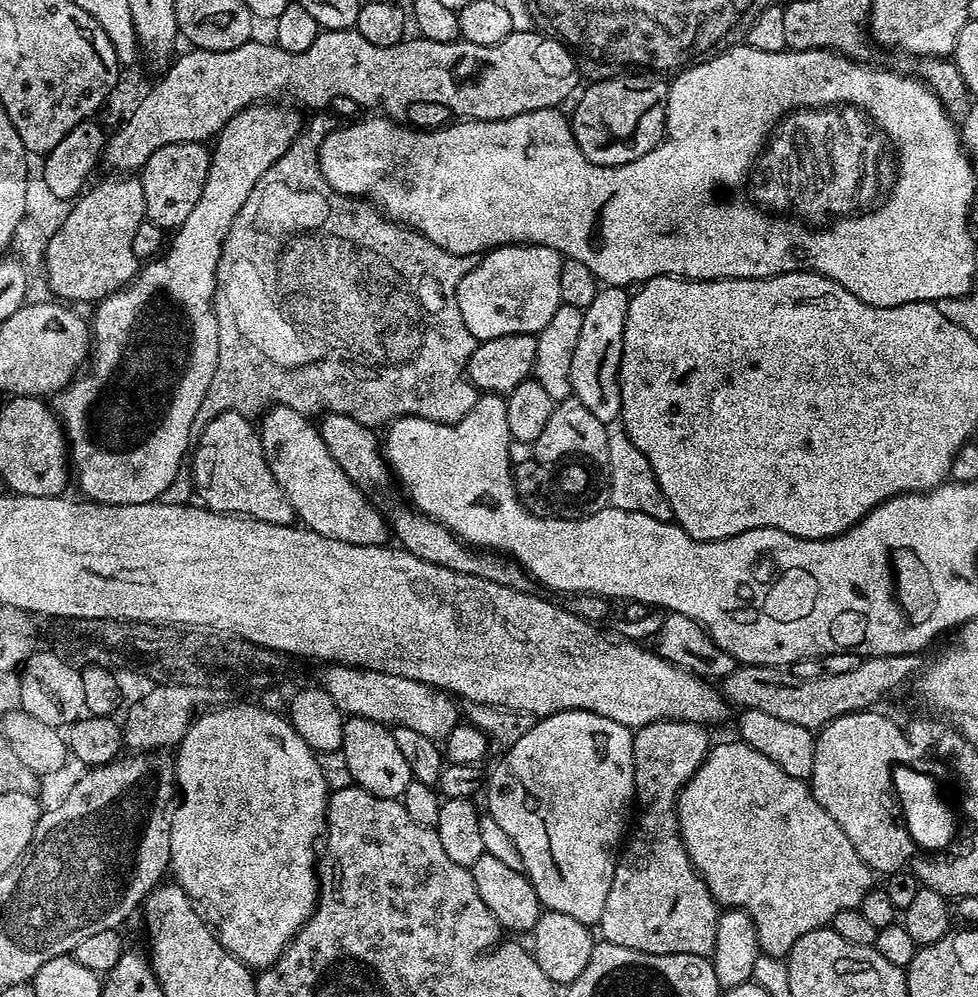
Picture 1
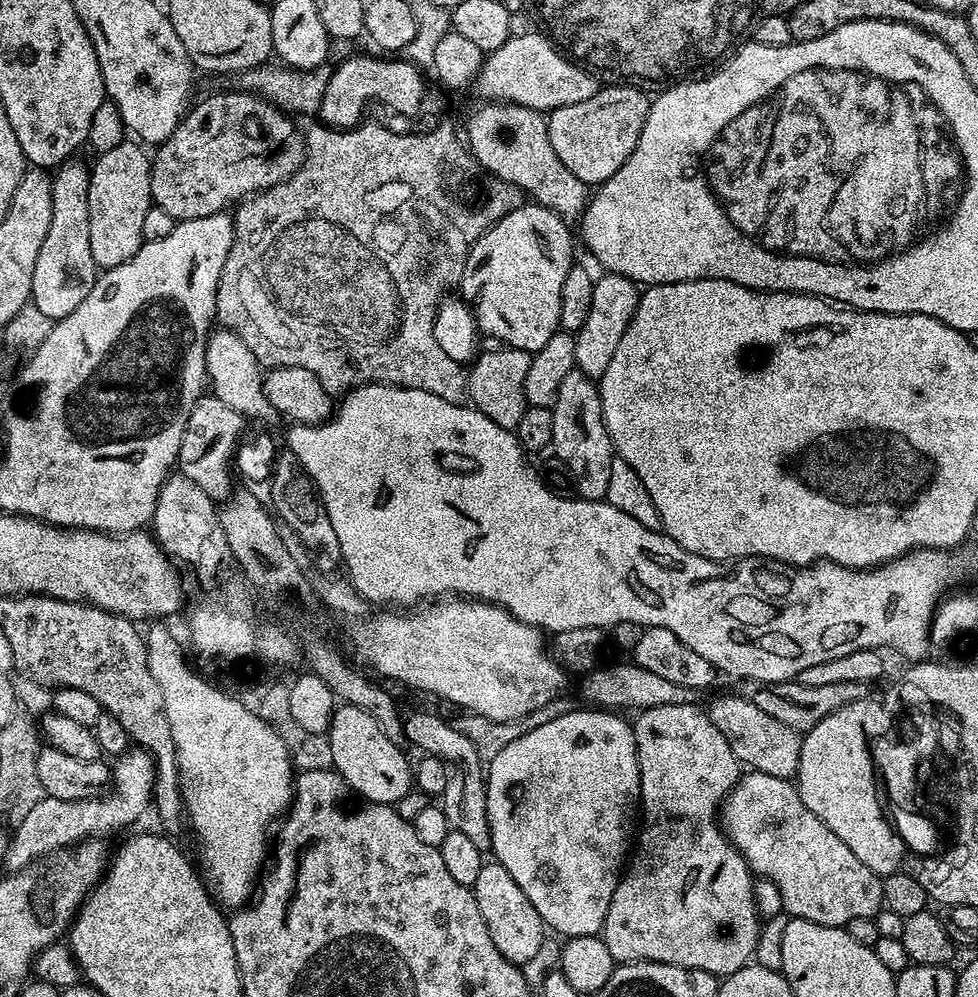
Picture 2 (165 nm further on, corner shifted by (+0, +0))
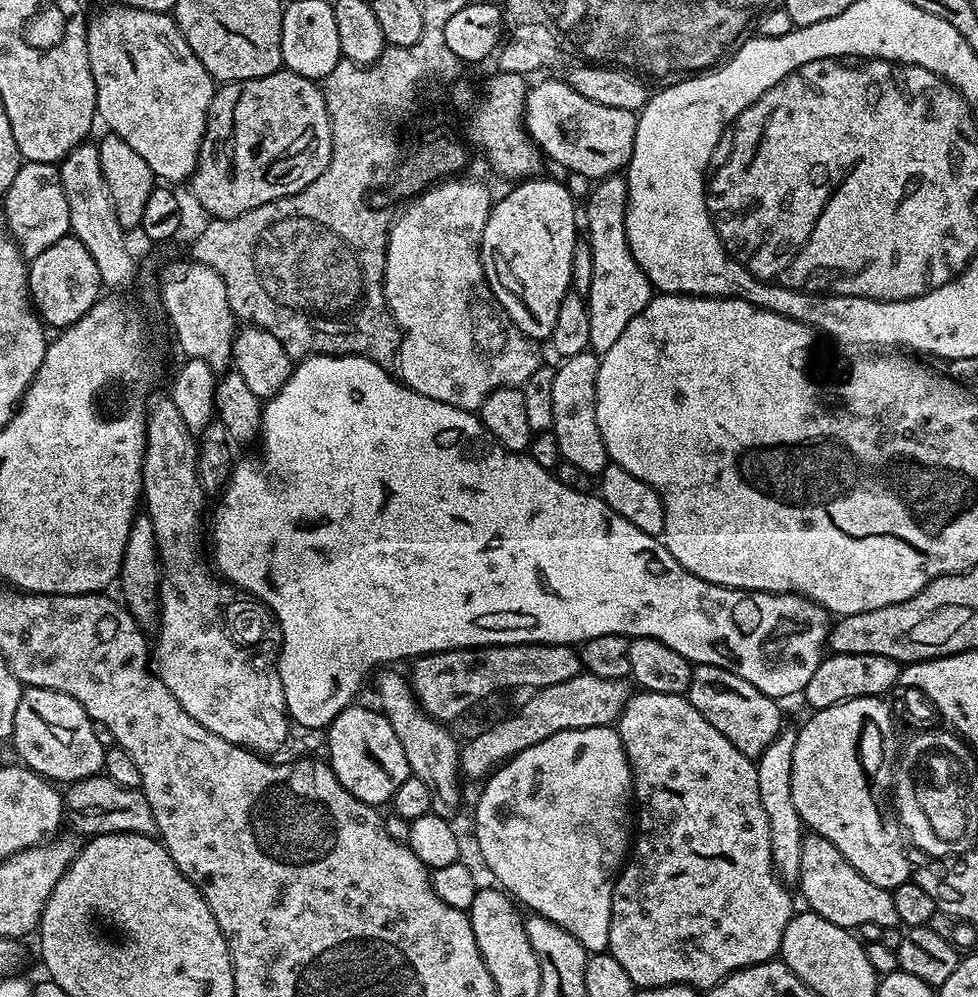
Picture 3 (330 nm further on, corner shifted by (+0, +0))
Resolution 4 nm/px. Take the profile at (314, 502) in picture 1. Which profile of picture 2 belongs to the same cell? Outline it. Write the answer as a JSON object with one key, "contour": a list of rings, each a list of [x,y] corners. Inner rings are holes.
{"contour":[[[227,330],[213,331],[212,335],[208,337],[206,346],[206,370],[211,395],[226,402],[226,406],[238,410],[240,416],[249,421],[277,419],[278,414],[274,410],[274,406],[270,406],[264,393],[261,365],[258,363],[256,355],[250,350],[250,346],[246,346],[246,342],[242,342],[242,338],[238,334]]]}

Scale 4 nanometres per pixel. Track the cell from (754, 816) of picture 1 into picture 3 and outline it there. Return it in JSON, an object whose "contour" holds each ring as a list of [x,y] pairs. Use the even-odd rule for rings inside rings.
{"contour":[[[815,834],[805,835],[802,842],[802,874],[798,891],[811,911],[818,913],[826,922],[834,922],[834,926],[854,930],[862,926],[862,922],[874,922],[877,926],[894,928],[900,924],[898,910],[894,910],[894,898],[887,888],[874,886],[874,882],[866,882],[842,853],[834,846],[834,842],[826,842],[826,838]]]}

